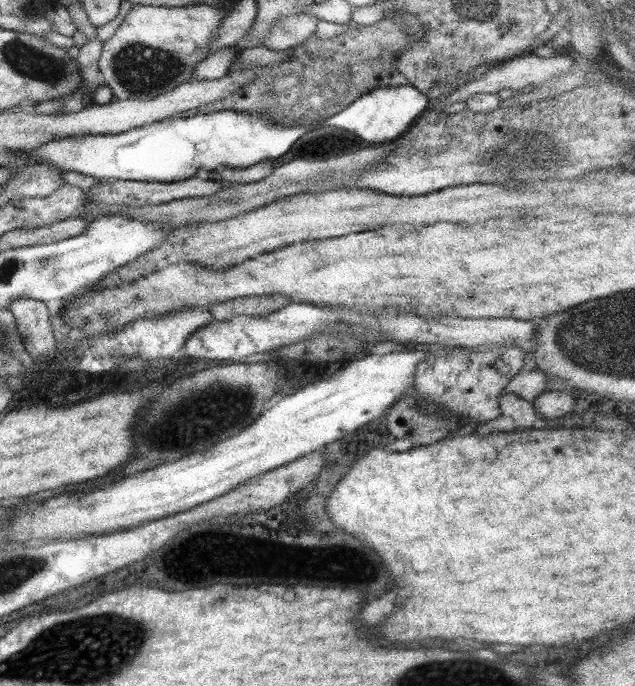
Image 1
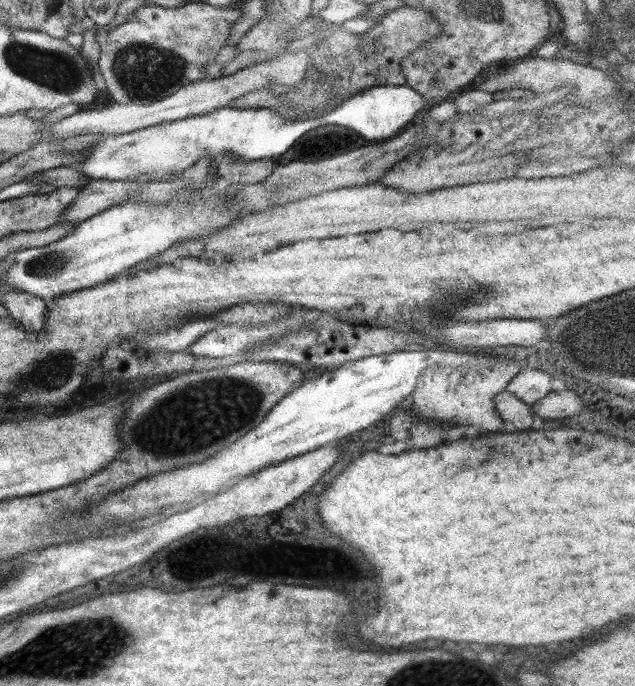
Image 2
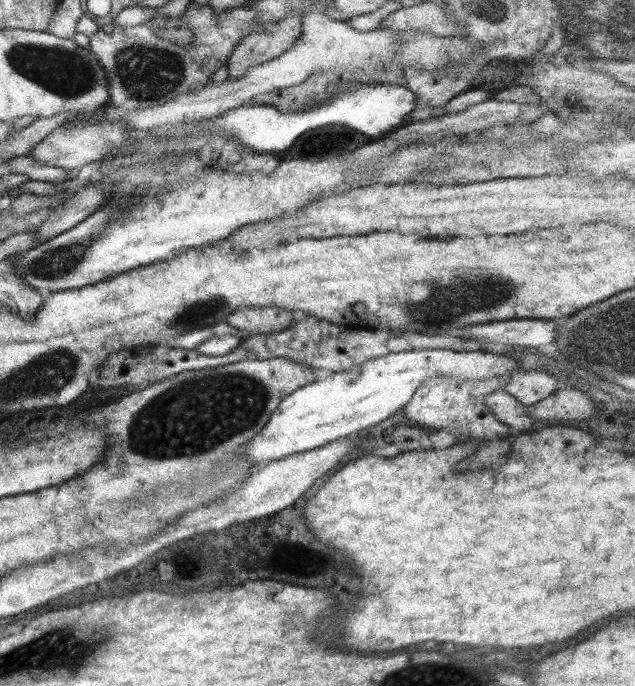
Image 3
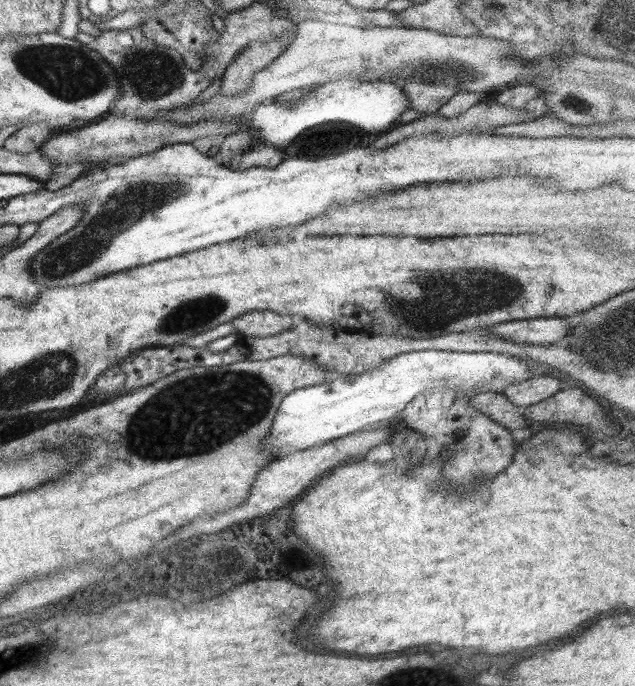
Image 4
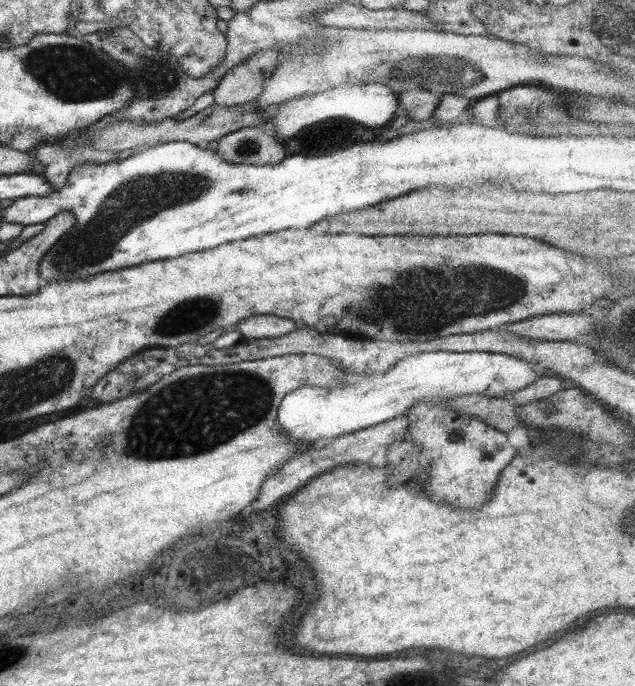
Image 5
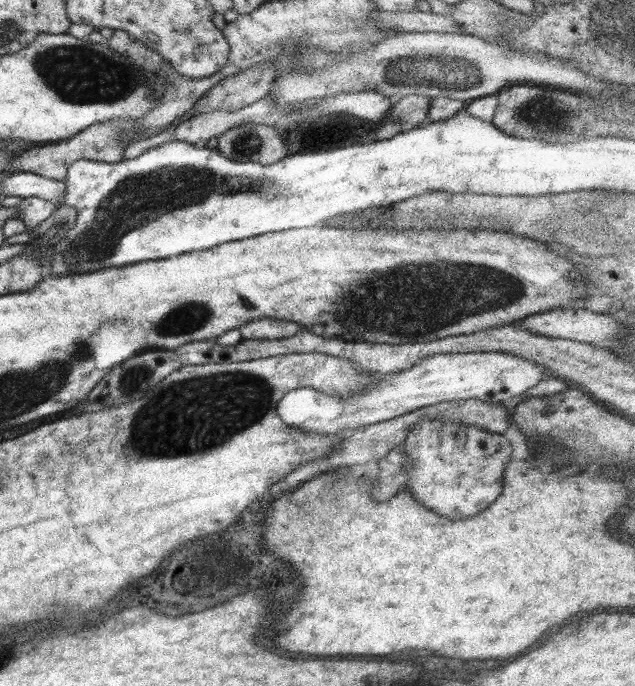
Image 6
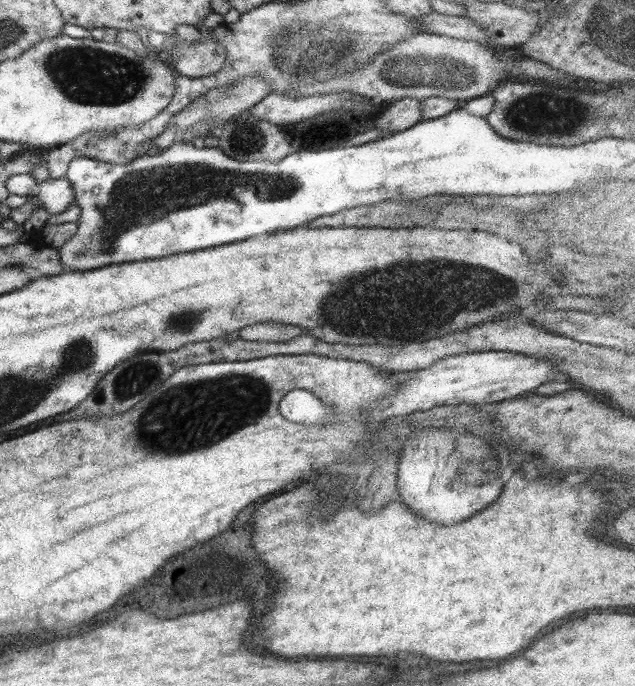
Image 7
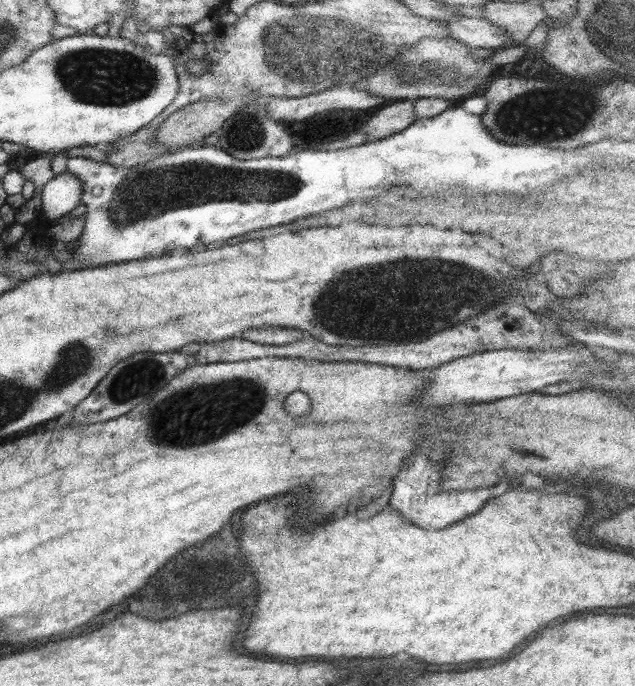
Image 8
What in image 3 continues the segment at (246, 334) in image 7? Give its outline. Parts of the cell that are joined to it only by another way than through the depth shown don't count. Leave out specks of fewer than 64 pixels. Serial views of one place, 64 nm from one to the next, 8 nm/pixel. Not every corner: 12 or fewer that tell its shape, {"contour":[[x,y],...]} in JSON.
{"contour":[[271,306],[241,308],[225,318],[254,335],[283,331],[298,316]]}

